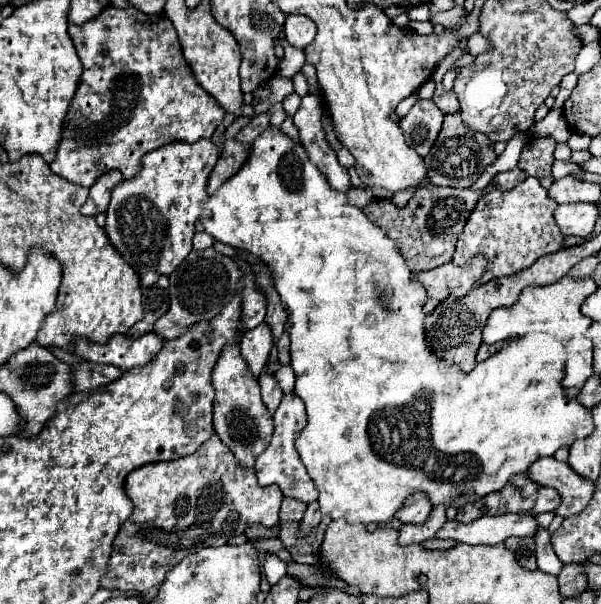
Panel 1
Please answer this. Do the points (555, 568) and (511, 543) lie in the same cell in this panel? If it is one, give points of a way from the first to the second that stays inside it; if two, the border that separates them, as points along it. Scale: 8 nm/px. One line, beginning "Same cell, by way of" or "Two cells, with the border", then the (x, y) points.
Two cells, with the border (534, 538), (536, 546), (535, 556), (538, 569)

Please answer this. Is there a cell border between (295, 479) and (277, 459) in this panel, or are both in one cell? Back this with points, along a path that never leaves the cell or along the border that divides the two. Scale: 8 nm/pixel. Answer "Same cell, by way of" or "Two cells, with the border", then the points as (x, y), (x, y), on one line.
Same cell, by way of (278, 476)

